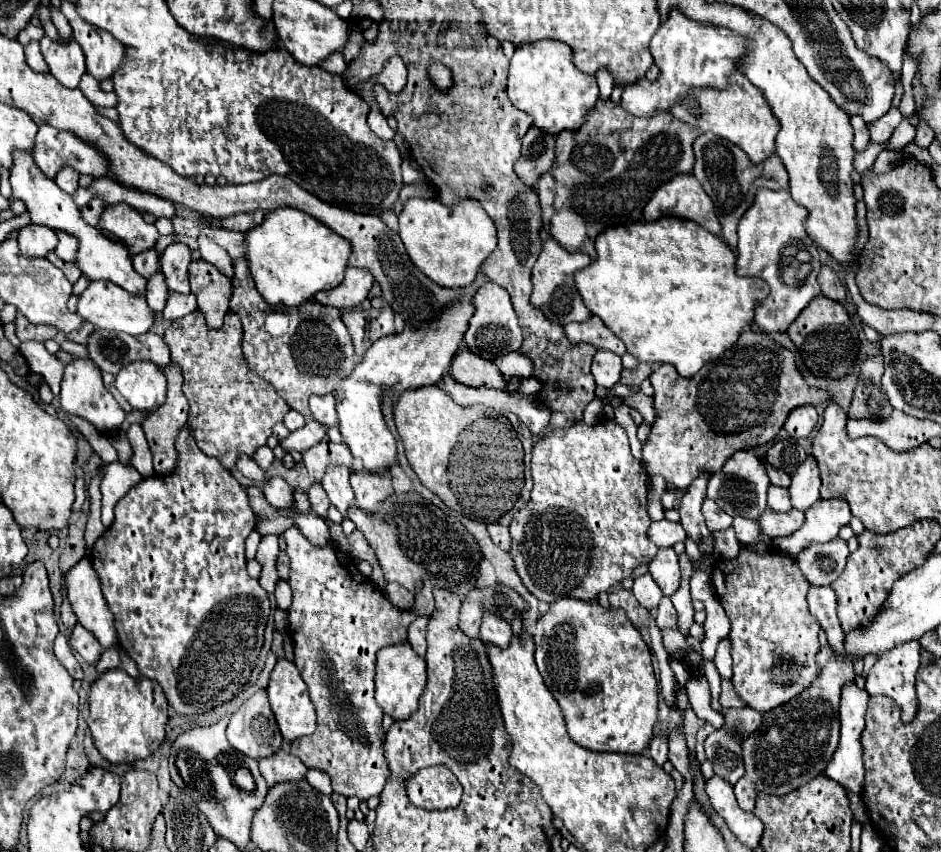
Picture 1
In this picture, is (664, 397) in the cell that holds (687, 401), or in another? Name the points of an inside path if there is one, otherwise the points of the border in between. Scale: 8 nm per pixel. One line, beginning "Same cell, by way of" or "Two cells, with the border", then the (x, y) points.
Same cell, by way of (674, 408)

